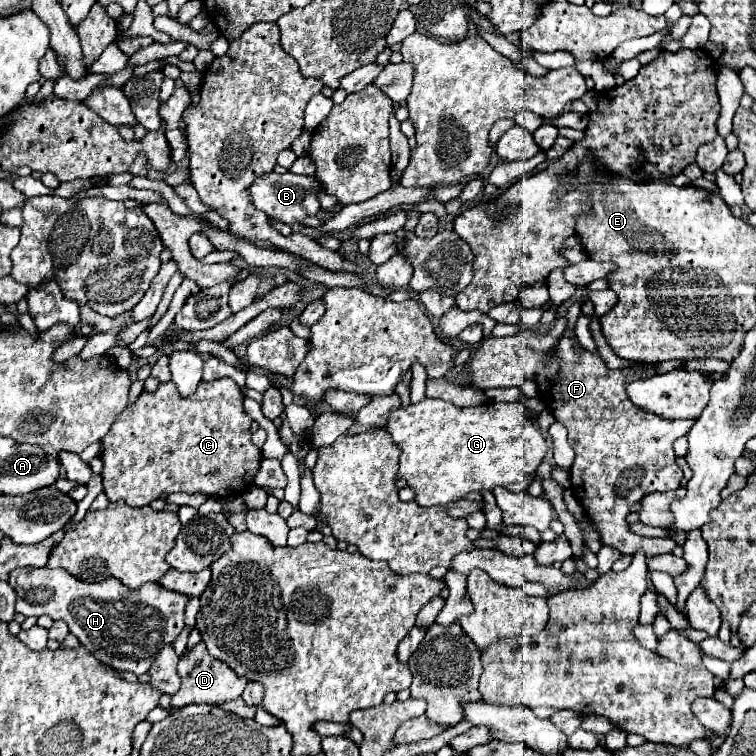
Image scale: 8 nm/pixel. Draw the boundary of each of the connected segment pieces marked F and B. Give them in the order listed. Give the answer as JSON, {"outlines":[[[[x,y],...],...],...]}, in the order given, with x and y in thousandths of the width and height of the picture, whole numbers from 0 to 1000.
{"outlines":[[[[693,439],[669,444],[669,447],[646,447],[635,455],[635,460],[627,466],[624,479],[622,479],[622,505],[632,516],[646,516],[646,513],[672,513],[672,511],[690,511],[696,500],[706,503],[714,513],[714,526],[722,532],[725,540],[733,542],[733,550],[738,558],[743,558],[751,569],[751,587],[759,593],[762,606],[754,619],[754,638],[757,638],[757,651],[770,667],[772,677],[778,677],[778,685],[786,690],[796,722],[817,728],[823,735],[839,735],[841,730],[852,730],[854,741],[862,735],[873,735],[881,730],[889,730],[894,722],[892,714],[886,712],[852,712],[844,709],[833,701],[831,693],[831,680],[836,677],[833,672],[849,661],[849,656],[857,656],[868,648],[894,648],[899,646],[902,638],[902,622],[894,614],[894,601],[889,595],[889,585],[899,577],[907,577],[910,569],[915,566],[918,558],[881,558],[878,553],[852,545],[849,540],[841,540],[831,524],[828,524],[828,508],[844,500],[862,497],[865,492],[854,492],[849,487],[823,487],[823,489],[804,489],[799,476],[791,468],[759,468],[757,466],[757,452],[749,442],[741,444],[738,452],[738,476],[717,474],[706,468],[696,455],[693,455]]],[[[376,228],[376,230],[349,230],[349,233],[339,233],[336,243],[331,243],[328,249],[328,259],[333,265],[333,270],[352,280],[354,288],[378,294],[378,296],[392,296],[399,294],[405,286],[415,286],[423,275],[421,262],[410,254],[413,246],[423,246],[423,241],[415,233],[392,233],[386,228]]]]}

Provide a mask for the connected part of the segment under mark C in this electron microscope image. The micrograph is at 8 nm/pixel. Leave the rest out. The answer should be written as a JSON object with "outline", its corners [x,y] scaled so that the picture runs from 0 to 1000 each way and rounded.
{"outline":[[[304,500],[265,505],[251,526],[241,526],[230,505],[212,508],[204,521],[188,519],[183,529],[151,556],[146,571],[132,582],[138,653],[146,664],[164,661],[169,669],[193,669],[212,659],[212,653],[228,651],[272,653],[283,659],[323,653],[325,646],[336,640],[336,630],[344,622],[347,595],[333,587],[333,553],[323,545],[320,529],[323,521],[317,521],[317,513]]]}

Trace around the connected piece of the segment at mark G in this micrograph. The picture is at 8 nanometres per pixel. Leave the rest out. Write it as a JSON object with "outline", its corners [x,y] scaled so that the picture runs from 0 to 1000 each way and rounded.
{"outline":[[[561,526],[553,534],[526,540],[508,569],[532,595],[526,632],[550,651],[556,669],[590,669],[622,651],[667,643],[677,651],[698,648],[709,619],[725,598],[714,566],[693,550],[690,532],[640,532],[627,540],[603,540],[587,529]]]}

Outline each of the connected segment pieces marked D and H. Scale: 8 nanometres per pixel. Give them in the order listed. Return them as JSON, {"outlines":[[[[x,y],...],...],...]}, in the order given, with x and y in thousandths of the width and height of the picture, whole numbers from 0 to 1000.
{"outlines":[[[[265,849],[262,854],[246,860],[238,873],[235,873],[235,889],[238,889],[238,897],[241,897],[241,907],[238,913],[228,921],[228,937],[241,937],[246,931],[262,931],[262,929],[270,929],[270,931],[280,931],[280,934],[294,934],[296,929],[304,929],[304,926],[312,926],[323,907],[328,905],[328,899],[323,897],[315,897],[312,889],[307,889],[307,884],[302,884],[296,876],[280,870],[275,865],[275,860],[270,857],[270,849]]],[[[21,751],[13,757],[11,772],[21,780],[21,810],[32,815],[56,815],[63,812],[69,820],[85,820],[93,831],[95,839],[103,841],[106,852],[122,862],[135,878],[151,884],[151,886],[169,886],[177,889],[180,894],[190,892],[198,886],[201,873],[209,868],[212,857],[225,854],[233,841],[243,831],[243,804],[249,799],[249,788],[225,783],[214,778],[212,772],[190,772],[183,780],[172,780],[153,765],[143,765],[138,770],[116,772],[103,767],[101,762],[93,762],[93,757],[85,757],[85,751]]]]}

